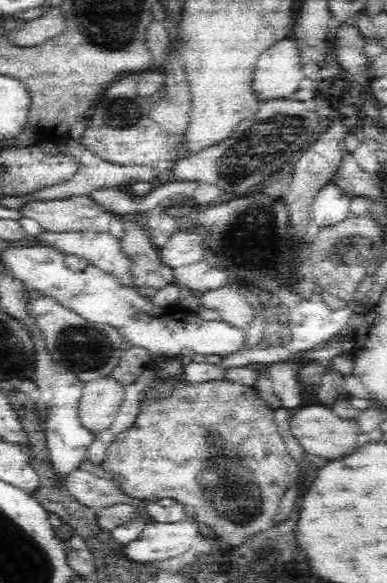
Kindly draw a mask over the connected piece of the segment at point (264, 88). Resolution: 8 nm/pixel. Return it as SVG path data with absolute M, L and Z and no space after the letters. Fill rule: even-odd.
M289 37L262 53L254 71L254 93L260 102L294 98L305 79L297 43Z

